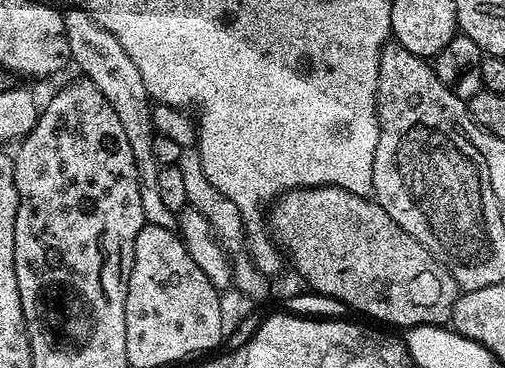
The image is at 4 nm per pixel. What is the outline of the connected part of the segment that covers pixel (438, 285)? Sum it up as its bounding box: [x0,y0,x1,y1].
[268,184,460,330]

